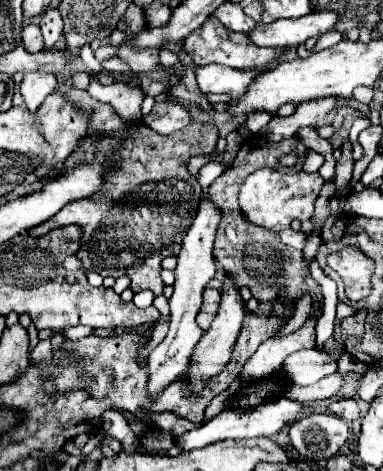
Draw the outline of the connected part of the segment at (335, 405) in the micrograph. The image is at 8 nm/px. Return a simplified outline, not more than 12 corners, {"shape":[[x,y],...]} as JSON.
{"shape":[[334,399],[330,411],[346,421],[360,417],[356,399]]}

